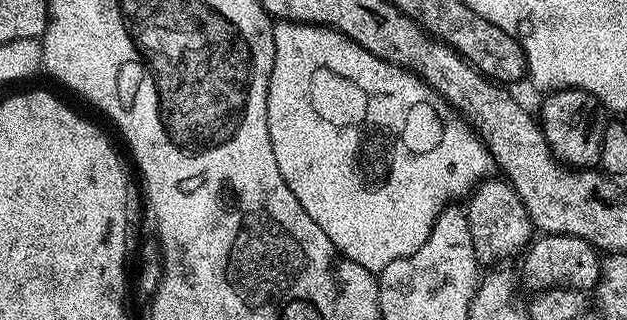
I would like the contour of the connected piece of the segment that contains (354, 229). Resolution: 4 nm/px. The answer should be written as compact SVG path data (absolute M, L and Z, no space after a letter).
M279 21L274 24L274 28L275 56L267 90L267 124L269 137L273 141L273 153L277 156L277 169L281 169L285 185L293 189L293 197L301 201L301 209L305 209L305 213L309 213L309 217L313 217L313 221L317 221L317 225L325 229L325 237L329 237L329 241L333 241L333 245L349 261L357 261L357 265L378 273L393 261L408 259L410 255L417 253L417 249L421 249L421 245L425 245L440 211L452 201L470 196L496 170L495 158L487 152L487 146L479 138L475 128L415 72L406 71L404 67L394 67L384 59L378 59L332 27Z

